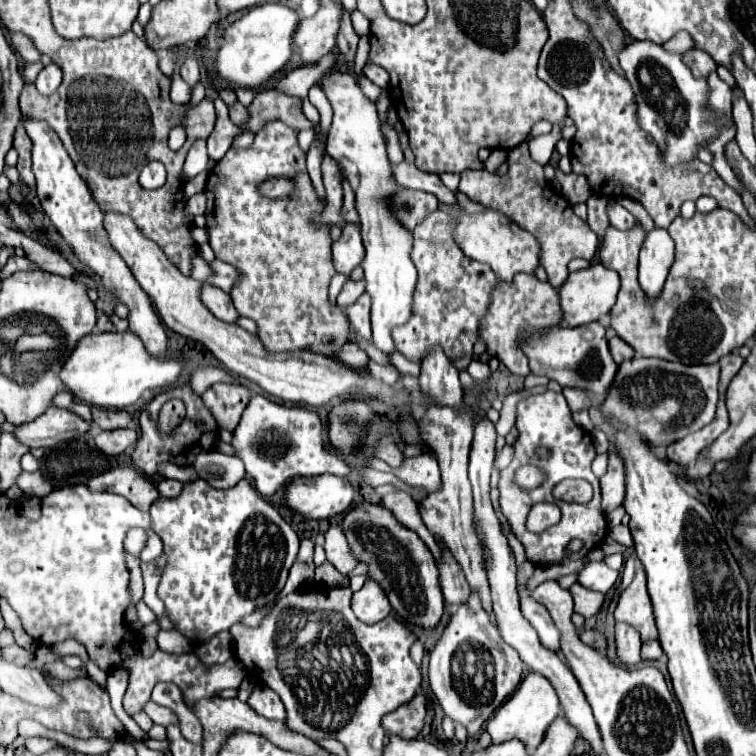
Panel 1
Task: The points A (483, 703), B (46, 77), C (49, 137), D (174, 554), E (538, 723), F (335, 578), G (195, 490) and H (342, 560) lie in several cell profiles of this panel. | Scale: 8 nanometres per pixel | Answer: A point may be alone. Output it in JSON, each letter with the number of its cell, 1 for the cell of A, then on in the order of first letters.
{"A":1,"B":2,"C":3,"D":4,"E":5,"F":6,"G":4,"H":7}

